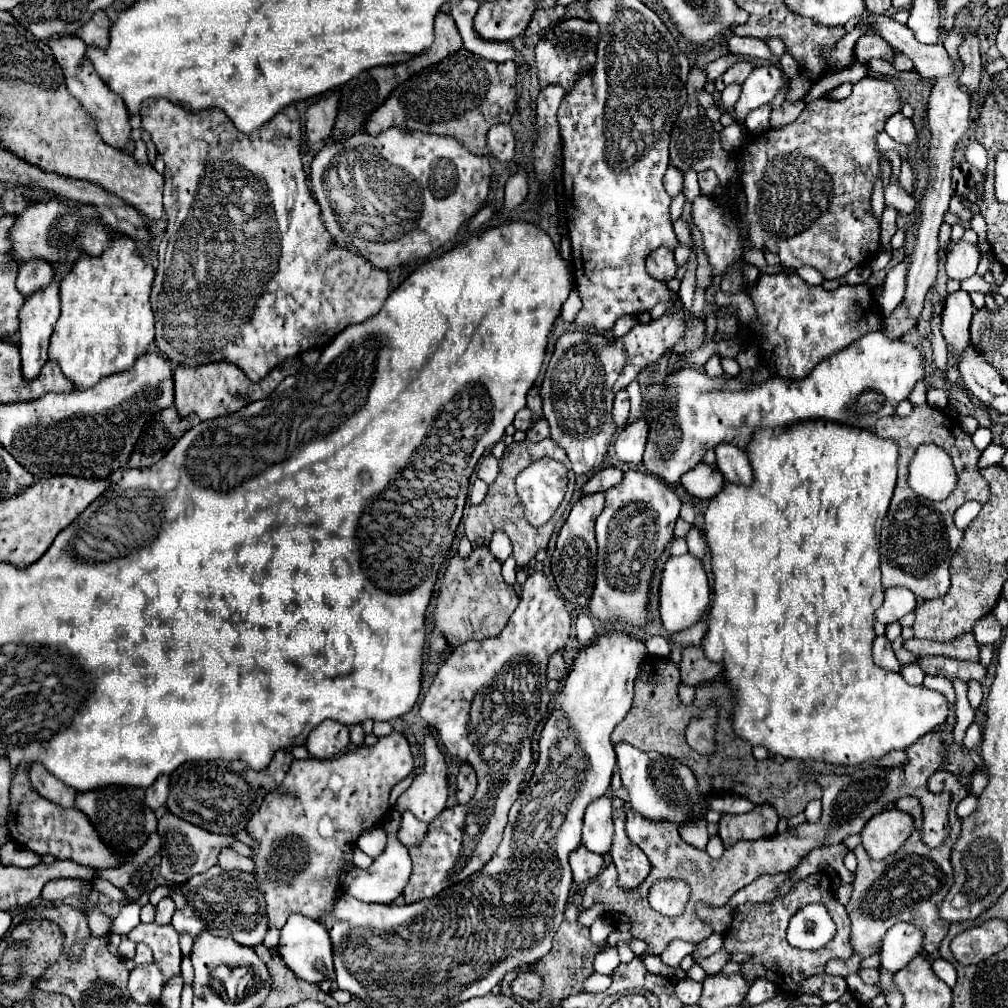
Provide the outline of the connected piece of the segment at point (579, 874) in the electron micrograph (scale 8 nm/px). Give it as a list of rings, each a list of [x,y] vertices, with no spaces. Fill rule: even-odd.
[[[578,846],[574,852],[570,852],[570,866],[574,872],[574,882],[582,884],[588,882],[590,878],[596,878],[602,870],[604,858],[586,850],[586,846]]]

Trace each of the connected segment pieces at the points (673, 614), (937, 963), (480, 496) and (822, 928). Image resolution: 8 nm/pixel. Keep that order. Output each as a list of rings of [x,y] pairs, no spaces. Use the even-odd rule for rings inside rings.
[[[692,554],[668,558],[660,578],[660,620],[668,630],[668,634],[686,630],[692,624],[696,624],[708,602],[710,602],[710,588],[702,562]]]
[[[936,958],[932,962],[932,970],[934,970],[934,974],[940,980],[944,980],[950,988],[954,988],[954,984],[956,984],[956,970],[954,970],[954,966],[950,962],[946,962],[944,958]]]
[[[476,480],[476,482],[472,484],[472,490],[470,490],[470,496],[468,496],[468,502],[470,502],[472,506],[478,506],[478,504],[484,500],[486,490],[488,490],[488,486],[486,486],[482,480]]]
[[[822,904],[800,908],[788,926],[788,942],[800,950],[818,950],[836,934],[836,924]]]

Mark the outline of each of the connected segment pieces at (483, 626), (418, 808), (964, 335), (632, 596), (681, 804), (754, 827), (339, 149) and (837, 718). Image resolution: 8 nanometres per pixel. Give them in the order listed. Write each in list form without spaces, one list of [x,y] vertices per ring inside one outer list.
[[[478,546],[470,556],[454,556],[444,572],[440,592],[436,596],[436,606],[432,612],[432,624],[444,634],[450,646],[458,646],[466,640],[482,640],[488,636],[498,636],[508,624],[512,612],[516,610],[520,598],[514,586],[506,584],[502,578],[502,564],[488,546]]]
[[[428,728],[424,738],[425,763],[423,770],[414,778],[411,786],[398,798],[396,810],[410,810],[416,818],[429,824],[446,808],[449,784],[444,756],[436,746],[436,730]]]
[[[958,290],[954,294],[948,294],[944,314],[942,314],[942,334],[948,344],[948,350],[954,356],[954,362],[960,360],[960,354],[970,338],[968,326],[970,326],[972,312],[974,306],[968,292]]]
[[[626,470],[624,480],[606,490],[606,508],[596,520],[596,586],[588,602],[592,616],[602,622],[626,622],[634,628],[646,626],[652,570],[664,548],[674,538],[674,522],[680,514],[680,506],[682,502],[672,488],[652,474],[638,470]]]
[[[616,744],[618,770],[622,786],[628,790],[628,806],[646,820],[672,822],[676,828],[686,822],[704,818],[708,812],[708,796],[698,790],[694,772],[678,760],[654,752],[642,752],[630,744]]]
[[[756,806],[756,810],[740,814],[740,816],[722,816],[720,820],[720,838],[724,848],[740,842],[740,840],[758,840],[770,838],[776,834],[778,814],[772,806]]]
[[[384,130],[382,134],[370,136],[370,134],[356,134],[354,138],[348,138],[346,142],[340,142],[338,146],[324,146],[314,162],[312,162],[312,170],[310,170],[310,188],[314,192],[316,202],[320,204],[326,228],[330,230],[330,234],[334,238],[342,238],[346,234],[346,238],[350,238],[350,242],[338,242],[348,246],[352,252],[358,250],[360,256],[364,256],[366,260],[370,260],[374,266],[378,268],[390,268],[390,266],[400,266],[400,264],[408,264],[408,262],[416,262],[416,260],[424,260],[428,258],[434,250],[442,248],[446,242],[450,242],[458,230],[462,228],[464,222],[468,222],[478,208],[486,202],[488,190],[490,190],[490,164],[488,164],[488,156],[472,156],[470,152],[462,150],[460,142],[450,138],[450,136],[430,136],[430,134],[422,134],[422,132],[406,132],[406,130]]]
[[[816,420],[800,422],[790,428],[758,430],[746,454],[750,458],[750,464],[754,466],[754,484],[746,488],[730,486],[726,482],[724,490],[710,500],[704,514],[706,536],[712,548],[712,570],[716,584],[710,610],[712,620],[708,620],[708,630],[702,638],[702,650],[710,662],[718,662],[724,668],[724,680],[734,696],[734,734],[746,740],[750,746],[764,746],[770,754],[780,754],[784,758],[796,760],[818,760],[834,766],[860,766],[862,762],[872,758],[878,760],[892,750],[906,750],[918,738],[944,724],[948,706],[946,698],[940,692],[928,690],[926,686],[910,686],[900,674],[882,670],[872,660],[872,644],[876,638],[876,610],[884,602],[878,550],[878,520],[884,520],[894,494],[898,448],[894,446],[894,442],[878,438],[872,430],[858,430],[842,424]]]

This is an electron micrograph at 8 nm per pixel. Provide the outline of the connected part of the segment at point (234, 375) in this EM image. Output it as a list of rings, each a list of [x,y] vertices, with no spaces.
[[[210,362],[210,364],[202,364],[202,366],[178,366],[174,370],[174,406],[178,408],[180,416],[188,416],[188,414],[198,414],[200,420],[212,420],[218,416],[226,416],[232,412],[242,410],[244,406],[248,406],[254,400],[262,400],[268,398],[274,388],[288,376],[288,372],[298,372],[300,370],[300,362],[284,362],[280,366],[276,366],[270,376],[262,382],[250,382],[246,378],[246,374],[232,362]]]

